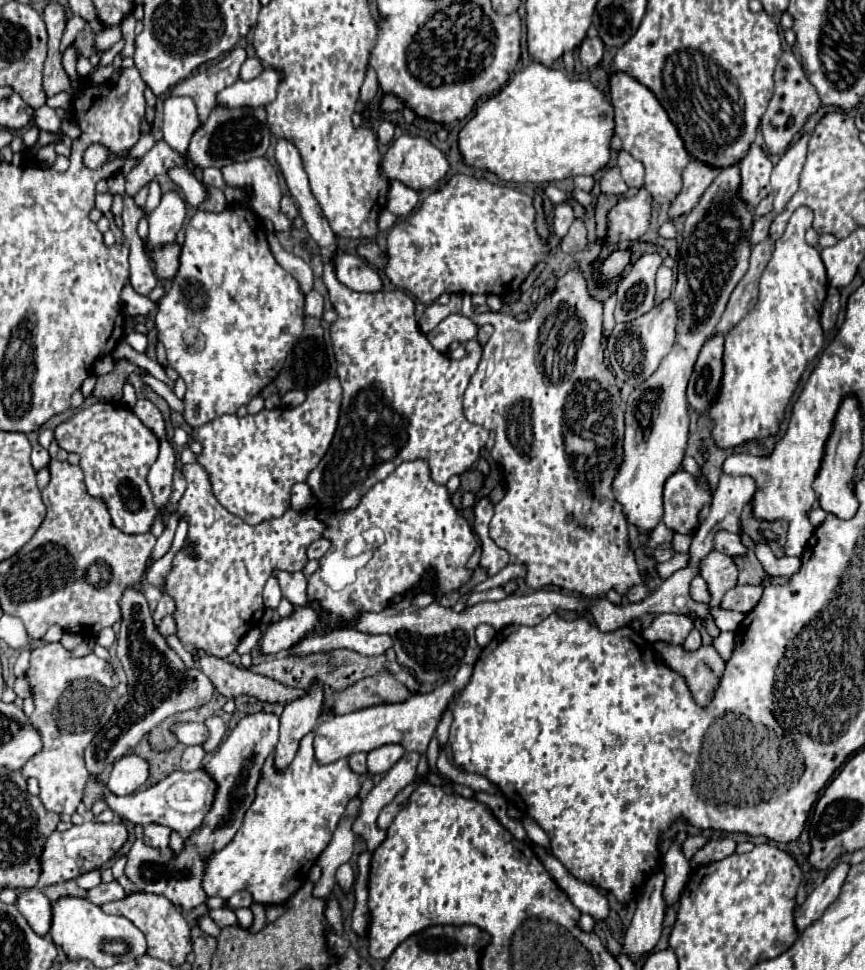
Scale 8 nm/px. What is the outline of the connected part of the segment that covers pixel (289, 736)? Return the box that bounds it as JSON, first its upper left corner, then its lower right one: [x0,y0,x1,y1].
[274,680,324,770]

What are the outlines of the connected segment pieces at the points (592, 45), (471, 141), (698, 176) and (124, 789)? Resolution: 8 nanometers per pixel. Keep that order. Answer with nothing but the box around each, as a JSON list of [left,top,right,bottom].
[[578,38,604,68],[458,62,614,183],[670,160,722,218],[106,754,148,796]]

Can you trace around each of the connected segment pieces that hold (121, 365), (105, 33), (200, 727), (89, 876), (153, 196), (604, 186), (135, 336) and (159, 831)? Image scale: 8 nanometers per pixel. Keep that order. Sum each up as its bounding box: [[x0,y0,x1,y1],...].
[[92,360,144,402],[96,24,122,52],[172,722,208,746],[76,870,100,890],[146,180,162,214],[600,166,628,196],[126,332,148,350],[144,824,170,848]]

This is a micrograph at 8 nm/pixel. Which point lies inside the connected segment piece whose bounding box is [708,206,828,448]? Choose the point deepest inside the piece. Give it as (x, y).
(766, 352)

